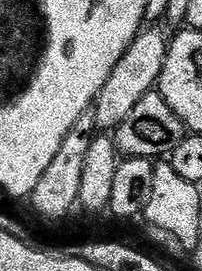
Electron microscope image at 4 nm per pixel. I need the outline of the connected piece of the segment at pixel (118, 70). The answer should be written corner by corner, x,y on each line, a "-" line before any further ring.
156,25
141,30
136,40
122,53
122,61
114,65
110,77
106,77
106,85
98,93
94,104
94,123
101,132
112,133
117,127
130,117
134,105
142,101
142,97
153,94
154,88
159,84
162,65
168,56
169,36
160,32
161,28

